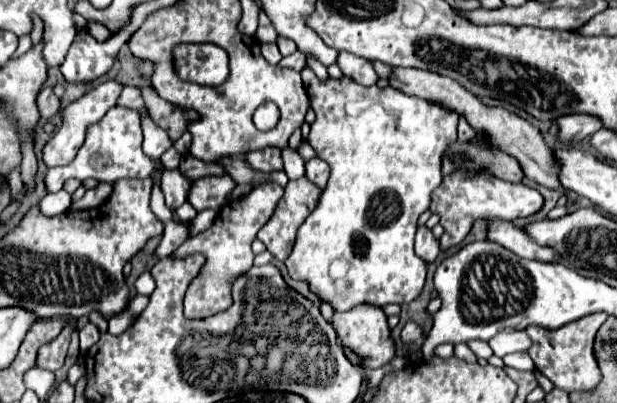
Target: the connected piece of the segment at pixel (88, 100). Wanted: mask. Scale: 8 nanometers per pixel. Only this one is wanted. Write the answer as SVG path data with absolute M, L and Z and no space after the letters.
M105 81L105 83L99 83L97 87L93 87L91 91L87 91L83 97L79 97L77 101L69 103L63 113L61 113L61 127L59 131L53 135L53 141L47 143L43 147L43 161L47 167L57 167L57 165L67 165L73 161L75 153L79 151L79 147L83 145L85 141L85 135L87 135L87 127L89 125L95 125L97 121L101 121L101 117L111 109L115 107L115 101L121 93L123 85L117 83L117 81Z

